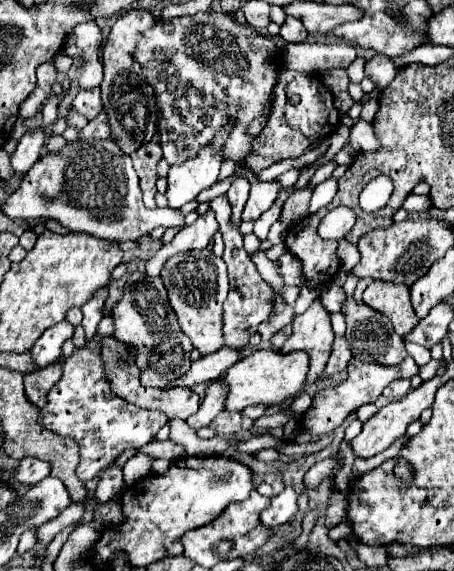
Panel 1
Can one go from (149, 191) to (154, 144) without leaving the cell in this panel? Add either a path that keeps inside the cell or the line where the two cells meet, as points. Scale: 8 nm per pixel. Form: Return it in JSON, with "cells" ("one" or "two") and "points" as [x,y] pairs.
{"cells":"one","points":[[151,163]]}

